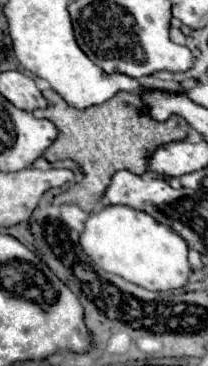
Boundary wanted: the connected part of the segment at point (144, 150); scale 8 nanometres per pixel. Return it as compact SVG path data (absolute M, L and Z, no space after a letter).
M45 90L43 96L49 106L43 110L35 110L33 116L47 118L59 128L59 138L53 142L53 146L45 150L43 156L49 162L69 158L77 162L83 172L83 180L59 194L55 198L55 204L77 204L85 212L93 212L99 208L111 176L117 170L133 170L133 174L145 174L149 168L147 160L159 146L175 140L185 140L189 132L189 124L181 116L171 116L167 122L157 122L149 116L143 116L139 112L143 108L141 98L131 92L117 92L107 102L89 106L85 110L69 106L55 90Z

